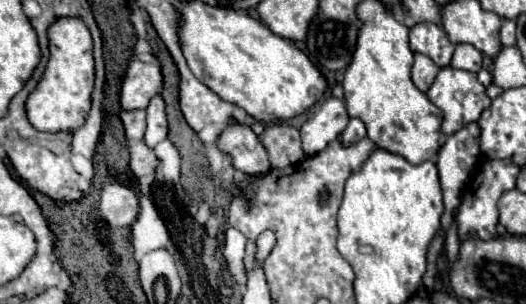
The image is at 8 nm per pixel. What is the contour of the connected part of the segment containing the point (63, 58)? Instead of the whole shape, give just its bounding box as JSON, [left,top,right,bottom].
[25,17,93,131]

